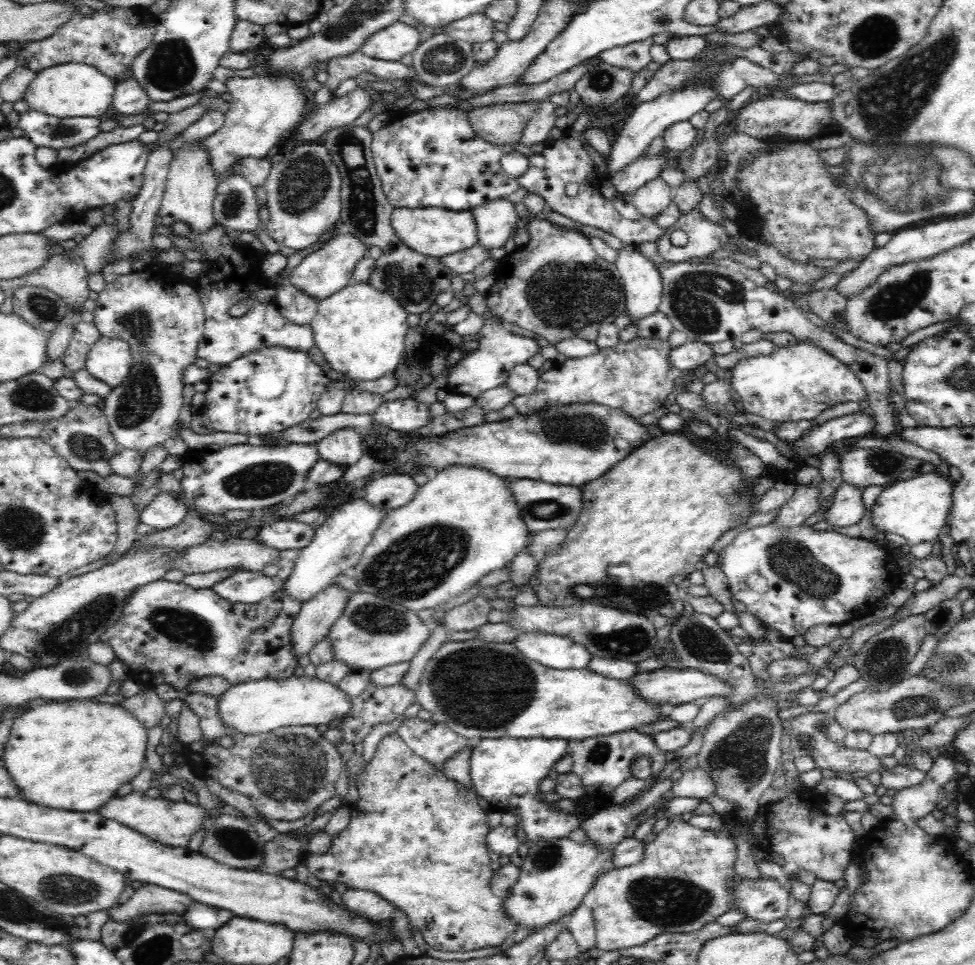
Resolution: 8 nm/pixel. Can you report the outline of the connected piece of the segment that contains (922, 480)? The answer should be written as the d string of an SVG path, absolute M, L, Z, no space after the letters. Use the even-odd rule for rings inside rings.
M924 474L909 480L886 485L871 508L870 518L878 532L884 532L910 546L919 542L932 542L945 523L952 500L952 486L946 478L938 474Z

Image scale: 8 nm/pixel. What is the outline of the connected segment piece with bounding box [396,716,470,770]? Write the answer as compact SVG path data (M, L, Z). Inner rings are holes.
M406 718L396 730L413 755L418 755L429 766L440 770L452 755L470 747L470 740L460 736L450 727L430 719Z

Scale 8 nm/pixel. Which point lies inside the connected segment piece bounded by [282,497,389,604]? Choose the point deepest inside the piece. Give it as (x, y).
(338, 543)

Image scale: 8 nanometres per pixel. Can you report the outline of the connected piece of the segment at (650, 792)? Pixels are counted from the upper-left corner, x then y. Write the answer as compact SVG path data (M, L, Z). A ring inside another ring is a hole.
M670 777L659 780L641 795L638 795L631 803L625 805L607 805L603 810L596 811L587 820L581 822L581 828L599 848L615 848L626 836L628 823L632 818L640 815L654 802L671 790L672 780Z

